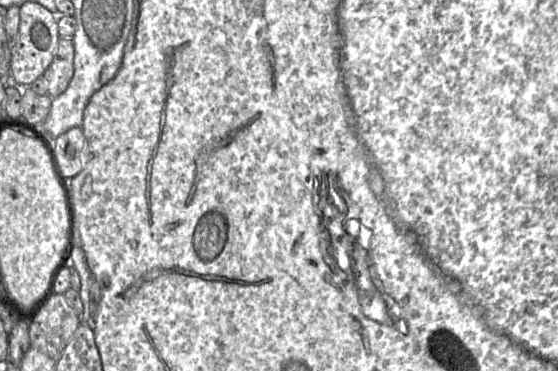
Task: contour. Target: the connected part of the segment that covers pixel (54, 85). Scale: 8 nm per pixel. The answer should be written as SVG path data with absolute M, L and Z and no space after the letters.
M59 38L55 55L43 77L48 82L48 95L55 98L68 87L74 73L74 45L71 38Z

